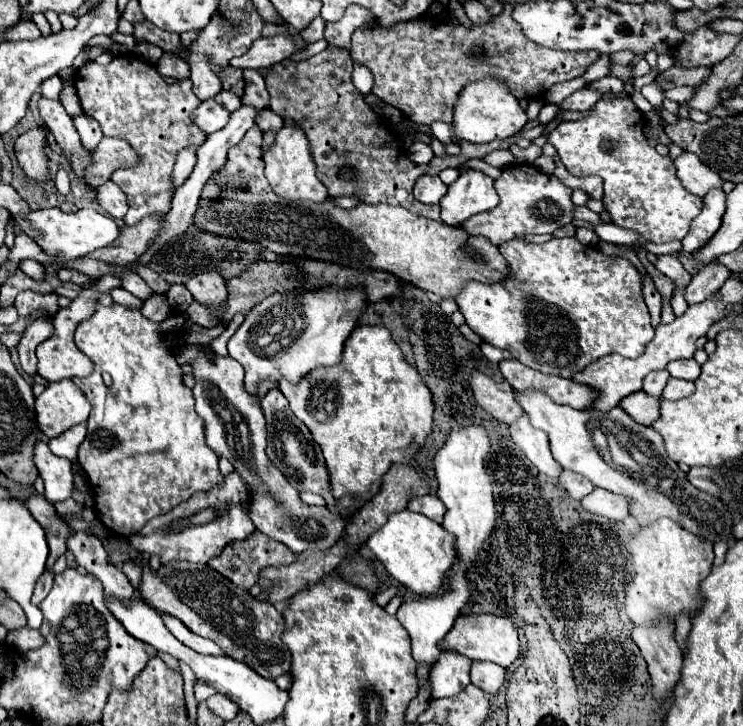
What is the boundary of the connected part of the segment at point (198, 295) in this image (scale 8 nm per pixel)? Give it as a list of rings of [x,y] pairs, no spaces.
[[[202,272],[188,280],[186,288],[192,292],[194,300],[204,304],[204,306],[214,306],[220,308],[228,300],[228,290],[226,282],[216,276],[216,272]]]

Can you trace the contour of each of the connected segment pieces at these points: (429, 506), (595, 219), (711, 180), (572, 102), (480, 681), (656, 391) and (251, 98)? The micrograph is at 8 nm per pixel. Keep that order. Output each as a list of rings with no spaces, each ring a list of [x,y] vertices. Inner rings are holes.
[[[418,496],[416,500],[412,500],[410,504],[408,504],[408,508],[412,510],[412,512],[424,512],[424,516],[428,516],[428,518],[432,518],[434,522],[442,522],[442,518],[444,518],[444,504],[442,504],[442,500],[438,498],[438,496]]]
[[[575,206],[574,219],[590,222],[593,225],[601,223],[599,214],[596,214],[586,206]]]
[[[684,152],[680,158],[674,160],[674,164],[676,164],[676,170],[678,170],[680,182],[694,196],[704,198],[708,194],[708,190],[722,188],[724,180],[714,170],[710,170],[706,164],[702,164],[700,158],[692,156],[690,152]]]
[[[582,88],[578,92],[574,92],[572,96],[568,96],[566,100],[560,102],[560,110],[588,110],[592,108],[598,100],[602,98],[600,92],[594,92],[590,88]]]
[[[472,662],[470,666],[472,684],[484,690],[486,694],[496,694],[500,690],[500,686],[504,684],[504,674],[506,670],[492,662]]]
[[[668,370],[650,372],[650,374],[644,378],[644,388],[642,388],[642,390],[648,392],[648,394],[652,394],[652,396],[662,396],[662,390],[664,390],[668,378],[670,378]]]
[[[244,70],[244,96],[242,96],[242,104],[244,106],[252,106],[256,110],[264,110],[268,108],[270,96],[264,84],[264,78],[260,76],[258,70]]]

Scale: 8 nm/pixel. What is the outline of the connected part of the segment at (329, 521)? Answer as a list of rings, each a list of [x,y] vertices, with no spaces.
[[[204,348],[200,356],[190,360],[194,376],[196,412],[204,420],[206,446],[218,456],[230,460],[234,470],[248,486],[250,506],[248,516],[256,530],[286,544],[292,552],[328,550],[344,532],[346,520],[334,516],[324,506],[308,506],[298,498],[298,492],[284,480],[284,474],[266,456],[266,420],[260,408],[260,398],[244,392],[244,368],[230,356],[218,356]]]

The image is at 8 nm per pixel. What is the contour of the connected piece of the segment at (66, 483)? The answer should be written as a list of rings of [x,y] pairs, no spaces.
[[[36,442],[34,446],[34,464],[40,472],[40,478],[44,480],[46,498],[50,502],[66,500],[72,494],[72,470],[70,460],[58,458],[50,452],[48,444]]]

